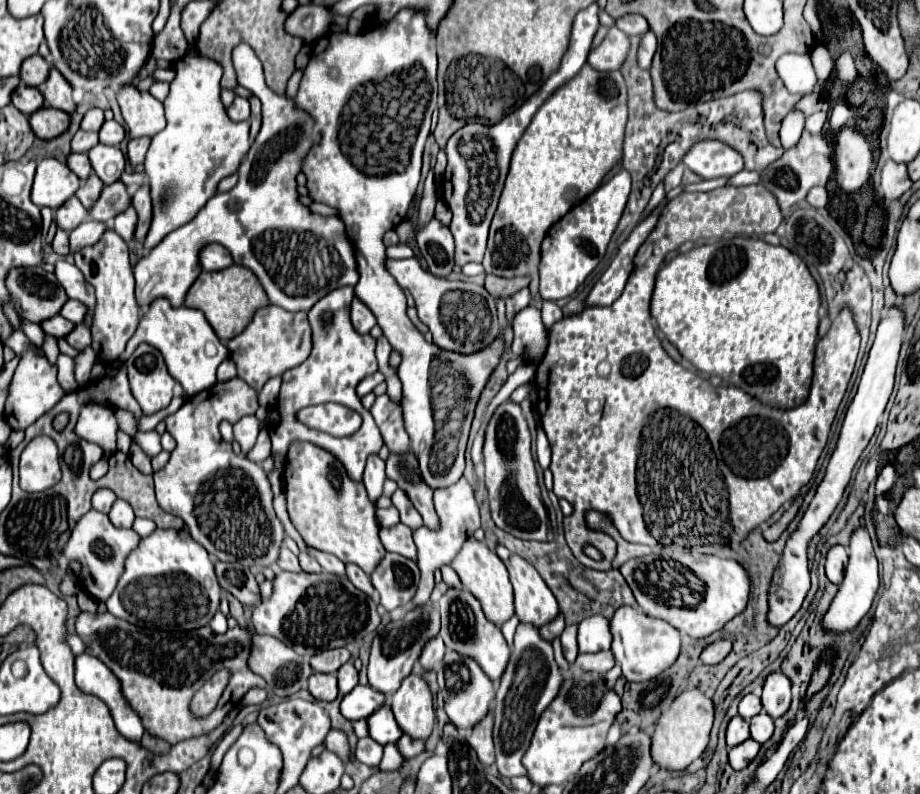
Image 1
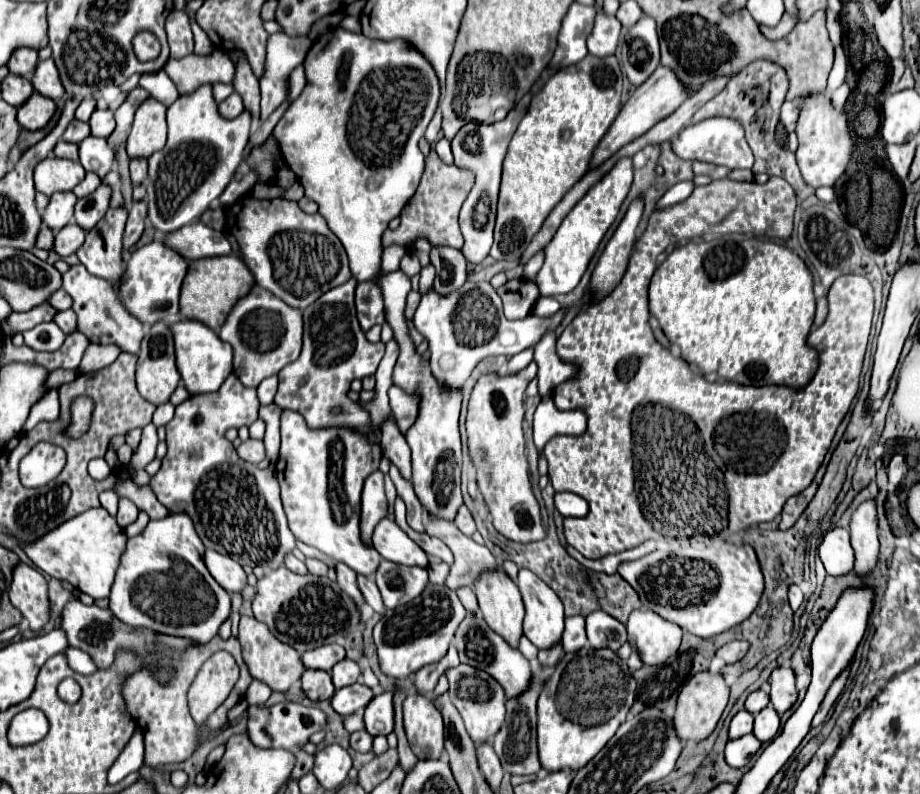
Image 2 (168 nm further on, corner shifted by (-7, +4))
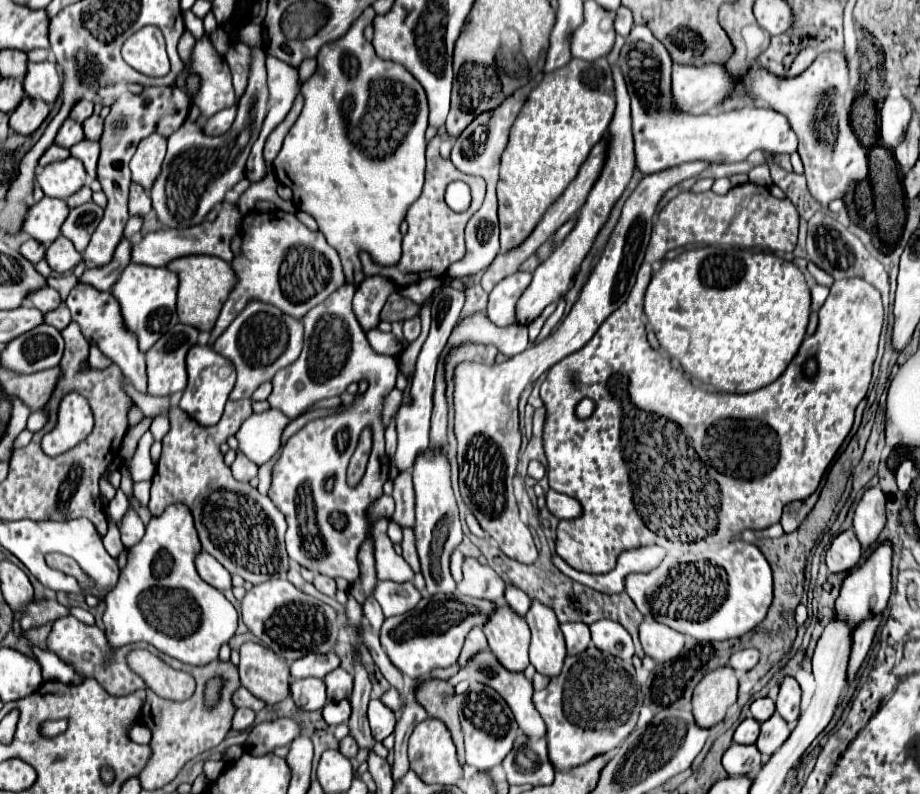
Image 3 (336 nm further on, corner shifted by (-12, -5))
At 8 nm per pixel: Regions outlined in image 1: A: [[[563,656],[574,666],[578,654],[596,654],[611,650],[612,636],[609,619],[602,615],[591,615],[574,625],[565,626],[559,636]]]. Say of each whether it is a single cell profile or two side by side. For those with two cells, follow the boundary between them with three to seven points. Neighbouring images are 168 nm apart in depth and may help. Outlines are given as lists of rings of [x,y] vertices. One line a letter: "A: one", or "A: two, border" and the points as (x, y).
A: two, border (577, 624), (576, 643), (579, 653)

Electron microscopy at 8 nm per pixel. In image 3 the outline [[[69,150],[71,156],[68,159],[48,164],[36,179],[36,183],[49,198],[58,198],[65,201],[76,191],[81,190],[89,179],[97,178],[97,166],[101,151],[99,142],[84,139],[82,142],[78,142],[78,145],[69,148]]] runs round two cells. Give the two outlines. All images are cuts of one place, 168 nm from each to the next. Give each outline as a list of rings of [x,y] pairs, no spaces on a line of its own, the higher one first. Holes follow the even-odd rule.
[[[88,139],[78,142],[78,145],[69,148],[71,156],[82,162],[86,170],[88,180],[97,178],[97,166],[101,149],[99,142],[93,142]]]
[[[73,156],[48,164],[36,179],[46,196],[64,201],[81,190],[87,182],[84,165]]]

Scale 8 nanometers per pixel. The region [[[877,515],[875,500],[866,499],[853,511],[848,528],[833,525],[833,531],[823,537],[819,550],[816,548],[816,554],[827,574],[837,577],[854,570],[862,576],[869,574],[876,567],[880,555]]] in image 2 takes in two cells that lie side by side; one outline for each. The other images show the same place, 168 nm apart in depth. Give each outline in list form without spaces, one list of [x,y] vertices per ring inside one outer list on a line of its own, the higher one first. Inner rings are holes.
[[[866,499],[855,508],[850,518],[850,544],[854,551],[854,571],[869,574],[879,558],[878,516],[874,499]]]
[[[833,525],[833,531],[829,531],[816,554],[827,574],[840,576],[854,570],[854,551],[850,544],[850,530],[848,528]]]

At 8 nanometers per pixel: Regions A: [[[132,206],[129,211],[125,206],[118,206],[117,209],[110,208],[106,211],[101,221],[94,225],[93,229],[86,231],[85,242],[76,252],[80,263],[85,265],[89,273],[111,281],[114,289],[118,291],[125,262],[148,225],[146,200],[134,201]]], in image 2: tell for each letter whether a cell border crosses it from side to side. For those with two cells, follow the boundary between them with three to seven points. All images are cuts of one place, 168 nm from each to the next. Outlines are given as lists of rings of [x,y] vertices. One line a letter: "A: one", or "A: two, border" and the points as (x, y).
A: two, border (128, 211), (125, 217), (121, 240), (121, 257), (124, 263)

